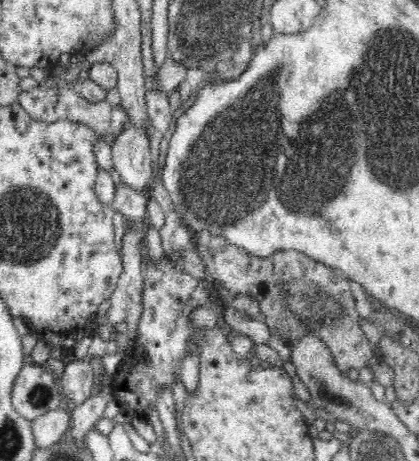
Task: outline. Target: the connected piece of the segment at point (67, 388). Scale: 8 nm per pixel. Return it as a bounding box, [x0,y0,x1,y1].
[59,361,94,403]

